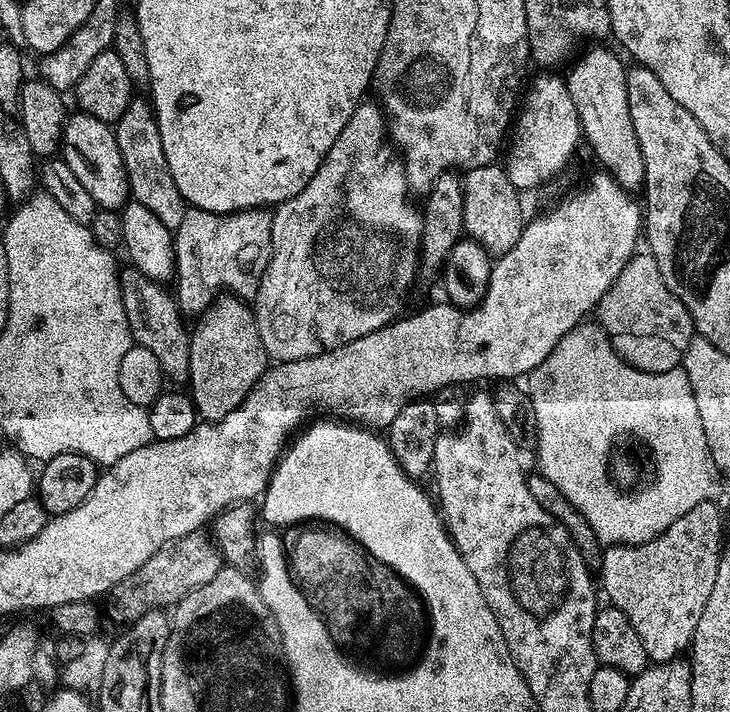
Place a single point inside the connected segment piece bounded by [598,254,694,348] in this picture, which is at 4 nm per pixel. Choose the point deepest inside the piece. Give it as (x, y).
(639, 302)

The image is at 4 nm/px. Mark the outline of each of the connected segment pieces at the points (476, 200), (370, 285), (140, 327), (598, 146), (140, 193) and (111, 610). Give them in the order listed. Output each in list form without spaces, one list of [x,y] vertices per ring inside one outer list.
[[[499,163],[467,169],[463,173],[464,181],[464,225],[463,231],[476,240],[495,258],[506,254],[522,234],[526,223],[524,208],[520,205],[521,193],[510,182]]]
[[[361,102],[357,104],[350,122],[346,122],[342,134],[338,134],[334,146],[330,146],[326,158],[312,175],[310,182],[306,182],[302,191],[294,194],[286,203],[279,205],[272,212],[272,257],[268,259],[264,277],[260,280],[256,291],[254,311],[258,322],[258,334],[262,338],[262,346],[273,361],[314,358],[318,354],[334,350],[346,342],[354,342],[358,338],[362,338],[362,334],[370,334],[374,330],[386,327],[405,311],[404,299],[408,296],[408,287],[416,280],[416,264],[418,268],[420,235],[424,221],[421,209],[417,205],[415,208],[414,205],[408,204],[408,196],[410,197],[410,189],[404,173],[404,165],[401,157],[394,151],[393,145],[386,139],[386,117],[379,103]]]
[[[128,266],[120,272],[120,293],[122,294],[122,306],[126,310],[126,322],[133,341],[139,347],[150,350],[154,358],[158,358],[158,366],[169,381],[187,381],[188,367],[190,366],[190,339],[189,329],[184,329],[180,305],[176,303],[176,297],[168,292],[163,283],[151,280],[146,274],[140,273],[136,267]]]
[[[592,46],[589,52],[584,52],[580,56],[580,60],[576,60],[572,64],[572,69],[569,70],[568,76],[566,75],[566,83],[570,94],[574,98],[574,106],[580,115],[580,130],[582,133],[582,140],[585,145],[589,144],[592,147],[592,152],[596,155],[597,165],[602,166],[603,171],[609,172],[623,188],[627,188],[629,193],[636,194],[644,187],[644,175],[646,174],[646,162],[642,158],[642,146],[638,146],[638,134],[634,134],[634,118],[630,118],[630,98],[628,97],[628,68],[623,64],[614,53],[608,48],[600,48],[604,46]]]
[[[134,98],[122,110],[114,122],[114,131],[118,138],[118,150],[122,153],[122,166],[126,166],[128,191],[131,199],[146,206],[162,222],[162,225],[175,230],[182,226],[182,218],[187,214],[189,205],[184,203],[178,186],[174,186],[174,174],[166,162],[162,150],[162,134],[158,130],[156,114],[147,99]]]
[[[195,532],[172,540],[105,593],[103,613],[105,610],[114,621],[129,624],[146,612],[173,607],[198,586],[210,582],[223,566],[219,547],[205,533]]]

